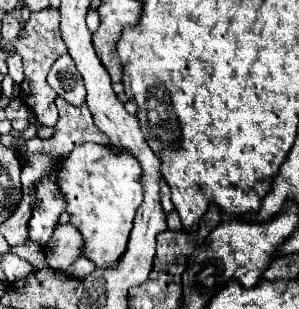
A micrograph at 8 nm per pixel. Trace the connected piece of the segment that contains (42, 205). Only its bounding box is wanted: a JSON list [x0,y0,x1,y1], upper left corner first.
[28,172,66,246]

